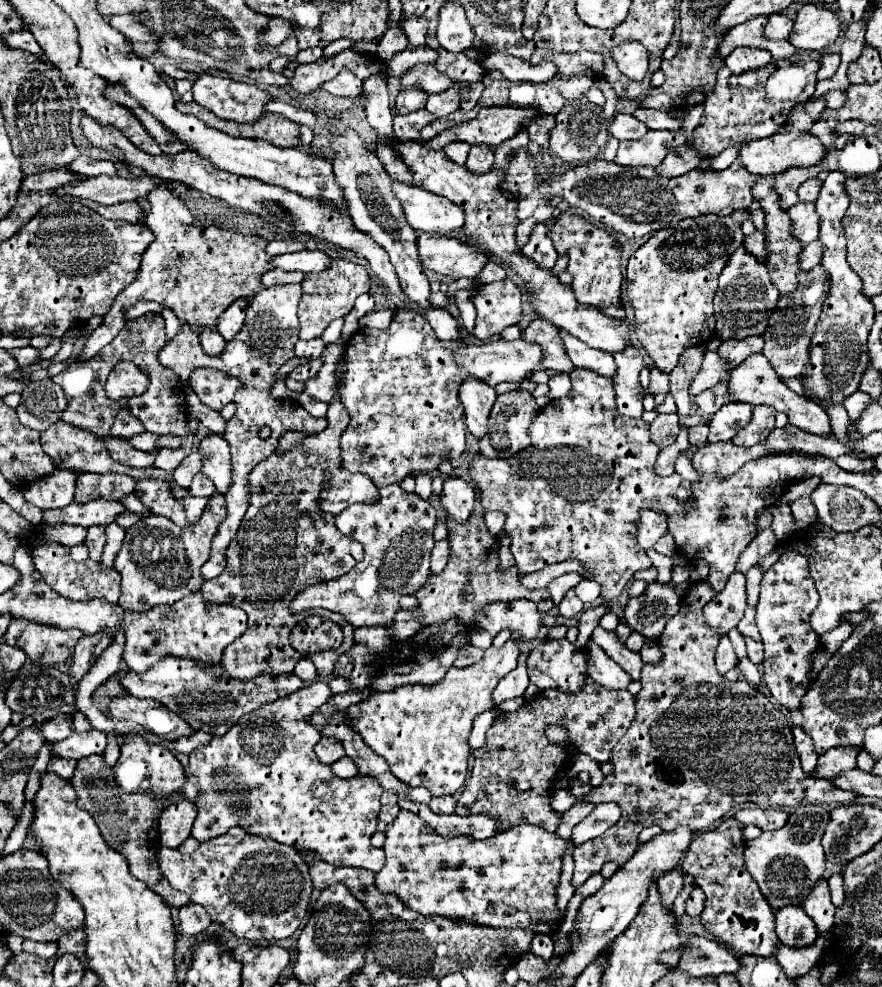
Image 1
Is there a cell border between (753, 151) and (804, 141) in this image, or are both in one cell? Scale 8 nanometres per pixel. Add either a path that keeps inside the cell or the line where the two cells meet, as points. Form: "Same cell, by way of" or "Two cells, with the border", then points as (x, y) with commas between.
Same cell, by way of (769, 154), (804, 142)

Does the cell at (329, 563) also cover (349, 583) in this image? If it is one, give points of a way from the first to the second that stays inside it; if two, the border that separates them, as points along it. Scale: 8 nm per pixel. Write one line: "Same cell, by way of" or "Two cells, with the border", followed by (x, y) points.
Two cells, with the border (301, 591), (308, 586), (339, 578), (353, 570), (356, 564), (363, 561), (364, 547), (361, 545), (361, 542), (342, 534), (336, 528), (336, 525)

